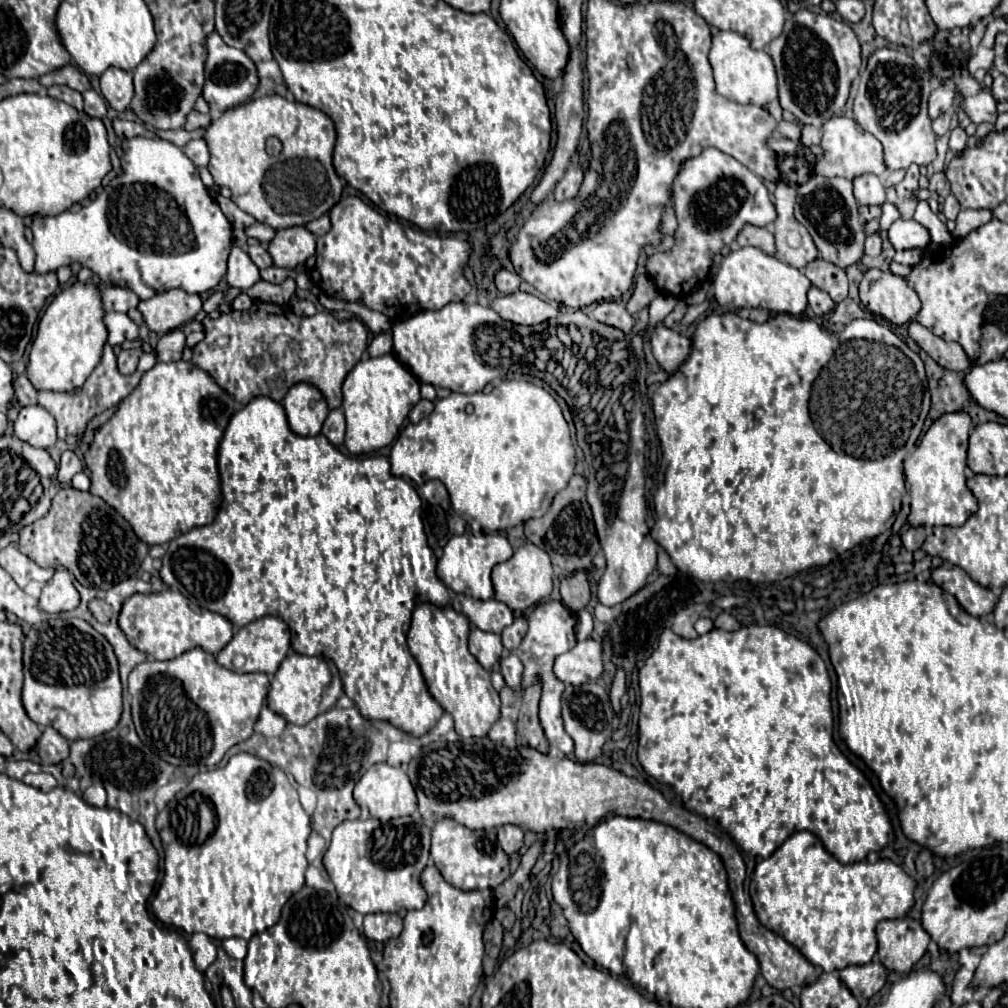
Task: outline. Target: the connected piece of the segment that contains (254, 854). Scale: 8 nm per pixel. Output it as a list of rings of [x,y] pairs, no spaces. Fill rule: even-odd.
[[[241,752],[241,754],[233,756],[227,762],[225,768],[217,768],[213,772],[195,774],[193,780],[181,792],[177,792],[177,796],[157,814],[157,830],[161,834],[161,842],[163,842],[163,850],[165,850],[165,876],[161,880],[161,886],[159,886],[153,902],[151,902],[151,910],[153,910],[155,917],[164,925],[183,928],[187,934],[203,932],[203,934],[207,934],[211,938],[217,938],[217,940],[225,940],[225,938],[245,938],[245,940],[249,940],[253,934],[263,932],[273,926],[273,924],[277,924],[279,916],[281,916],[281,908],[285,906],[289,896],[299,892],[303,888],[303,884],[305,884],[305,878],[303,878],[305,870],[307,870],[305,852],[307,852],[307,840],[309,840],[311,830],[313,830],[311,828],[311,818],[307,816],[303,806],[299,804],[297,790],[289,784],[285,772],[273,768],[267,760],[261,760],[261,758],[253,756],[253,754]],[[197,794],[201,794],[203,798],[211,800],[211,806],[213,806],[213,812],[215,812],[215,830],[209,836],[203,836],[201,828],[199,828],[199,810],[197,810],[197,804],[195,804]]]

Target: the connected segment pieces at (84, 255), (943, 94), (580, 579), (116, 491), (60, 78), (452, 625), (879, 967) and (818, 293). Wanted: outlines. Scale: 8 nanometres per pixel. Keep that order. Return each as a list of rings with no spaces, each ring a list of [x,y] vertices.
[[[143,136],[129,138],[129,140],[123,142],[121,166],[123,166],[125,174],[121,178],[113,178],[97,194],[97,198],[91,200],[87,206],[83,206],[79,212],[69,212],[67,210],[67,212],[61,212],[57,216],[35,216],[33,218],[33,224],[31,224],[31,230],[33,230],[33,248],[35,248],[35,254],[37,254],[37,258],[35,258],[35,272],[43,274],[43,272],[49,272],[49,270],[57,270],[59,266],[67,266],[71,262],[81,262],[83,266],[91,268],[93,274],[103,284],[111,282],[115,286],[125,286],[125,288],[133,290],[141,300],[153,298],[155,294],[161,294],[161,292],[167,292],[167,290],[173,290],[173,288],[181,288],[181,290],[185,290],[189,294],[203,294],[203,292],[215,288],[223,280],[223,276],[227,272],[227,256],[229,256],[229,250],[233,246],[233,228],[231,228],[231,222],[227,220],[227,216],[217,206],[217,202],[209,196],[205,184],[199,178],[197,166],[175,144],[171,144],[167,140],[161,140],[161,138],[143,138]]]
[[[947,84],[937,86],[937,88],[931,92],[931,98],[929,98],[929,118],[935,120],[935,118],[941,116],[945,110],[949,110],[949,106],[953,104],[953,98],[955,98],[955,92],[953,92]]]
[[[577,572],[575,576],[567,576],[561,580],[561,600],[571,612],[579,612],[589,602],[589,582],[585,572]]]
[[[157,362],[141,376],[139,386],[119,404],[117,412],[95,432],[85,452],[85,464],[91,472],[89,492],[111,504],[147,546],[167,544],[195,526],[211,524],[221,502],[217,446],[233,412],[233,398],[191,362]]]
[[[67,64],[67,66],[63,66],[63,68],[55,70],[55,72],[43,74],[43,76],[39,76],[37,80],[39,80],[39,84],[41,84],[43,88],[49,88],[49,86],[53,86],[53,84],[63,84],[63,86],[69,86],[69,88],[73,88],[73,90],[77,90],[77,92],[85,92],[85,90],[91,88],[89,78],[87,78],[77,66],[73,66],[73,64]]]
[[[421,602],[413,610],[407,644],[427,680],[431,696],[455,718],[457,734],[465,738],[481,738],[487,736],[493,722],[500,717],[501,700],[491,684],[490,672],[475,660],[467,648],[469,634],[471,622],[463,616],[463,612],[457,612],[453,606]]]
[[[869,962],[865,966],[847,966],[839,972],[843,984],[857,1000],[873,998],[887,980],[887,970],[881,962]]]
[[[811,286],[811,290],[809,290],[809,306],[811,306],[811,310],[813,310],[817,316],[825,316],[825,314],[829,314],[829,312],[833,310],[835,302],[833,302],[831,296],[827,296],[823,290]]]

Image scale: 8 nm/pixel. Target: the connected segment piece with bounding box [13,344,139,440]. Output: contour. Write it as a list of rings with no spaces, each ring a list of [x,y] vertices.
[[[107,344],[101,362],[95,366],[93,374],[87,378],[83,388],[71,390],[71,392],[51,392],[51,390],[37,390],[27,374],[21,374],[15,380],[15,398],[21,402],[21,406],[43,406],[55,420],[57,420],[57,436],[63,440],[65,436],[83,436],[89,420],[109,408],[115,408],[139,382],[139,376],[123,376],[117,370],[117,358],[113,354],[113,348]]]

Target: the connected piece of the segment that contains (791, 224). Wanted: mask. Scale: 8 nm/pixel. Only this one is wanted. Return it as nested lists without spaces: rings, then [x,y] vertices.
[[[777,182],[775,190],[775,244],[777,254],[775,258],[803,270],[811,260],[817,258],[817,248],[809,236],[809,232],[795,220],[793,204],[795,204],[795,184]]]

